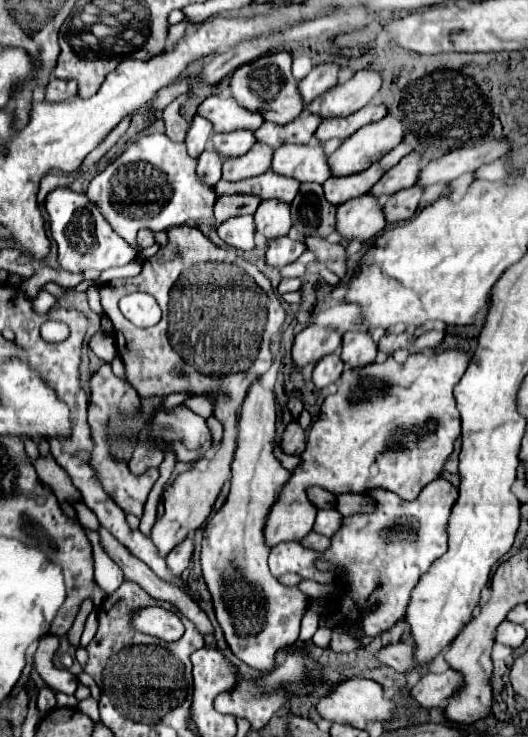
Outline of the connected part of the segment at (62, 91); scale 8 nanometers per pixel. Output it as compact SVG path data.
M52 79L46 85L46 99L48 103L60 103L66 99L72 99L74 95L78 95L78 85L76 81L62 81L62 79Z

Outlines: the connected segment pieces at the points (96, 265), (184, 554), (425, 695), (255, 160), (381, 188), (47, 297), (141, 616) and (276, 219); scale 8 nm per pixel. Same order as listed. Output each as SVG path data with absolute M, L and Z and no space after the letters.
M66 187L52 191L46 197L46 211L50 215L50 231L58 245L58 263L64 271L84 273L86 269L106 271L110 267L122 267L136 259L138 251L130 247L100 215L100 211L88 201L84 193L74 193Z
M188 537L182 543L178 543L178 547L174 547L174 551L170 551L170 555L166 555L166 563L174 575L182 575L182 571L190 565L192 551L194 551L194 543Z
M448 669L440 675L426 673L420 677L420 681L410 689L410 695L420 703L424 709L442 707L444 699L450 699L456 689L462 687L462 675L454 669Z
M256 143L246 155L224 159L222 179L226 179L226 181L242 181L242 179L262 175L266 169L270 169L272 153L274 151L270 147Z
M418 153L406 155L398 165L394 165L390 171L386 171L386 175L382 175L382 179L370 189L370 195L378 199L390 197L400 189L414 185L418 171L420 171L420 155Z
M41 291L32 300L33 308L40 314L47 313L52 307L56 305L56 298L47 291Z
M162 607L140 609L134 615L132 623L138 631L154 635L154 637L164 639L164 641L176 641L184 635L184 627L182 627L178 615L172 611L166 611Z
M274 199L262 201L254 213L254 223L256 223L256 231L262 233L268 241L278 239L286 235L292 227L290 205Z

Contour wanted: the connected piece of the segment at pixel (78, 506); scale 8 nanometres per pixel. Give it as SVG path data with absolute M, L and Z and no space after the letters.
M78 502L73 505L75 511L77 512L77 519L79 523L86 529L92 531L98 531L100 528L100 523L94 513L83 503Z

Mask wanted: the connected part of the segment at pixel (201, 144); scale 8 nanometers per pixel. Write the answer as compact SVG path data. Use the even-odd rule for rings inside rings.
M196 115L194 121L192 121L192 125L190 125L190 129L188 129L188 135L186 135L188 155L196 159L208 147L210 135L212 135L212 125L208 123L208 119Z

